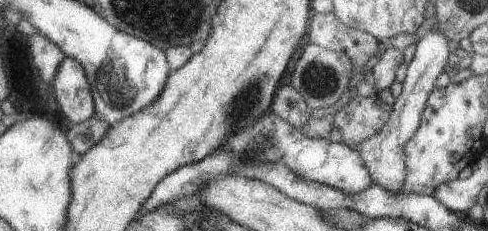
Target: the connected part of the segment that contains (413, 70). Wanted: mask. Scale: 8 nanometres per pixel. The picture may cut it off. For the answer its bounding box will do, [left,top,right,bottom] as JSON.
[354,30,448,194]

